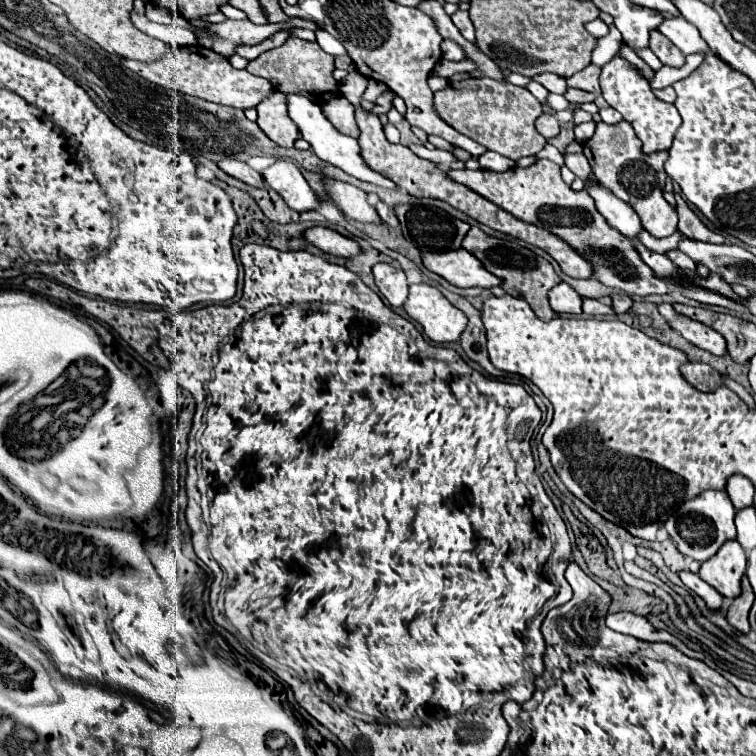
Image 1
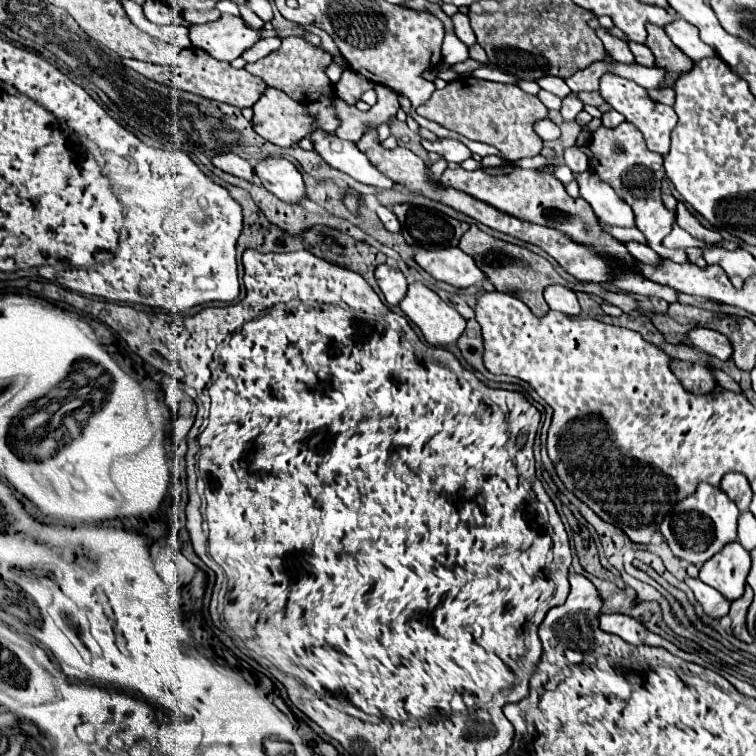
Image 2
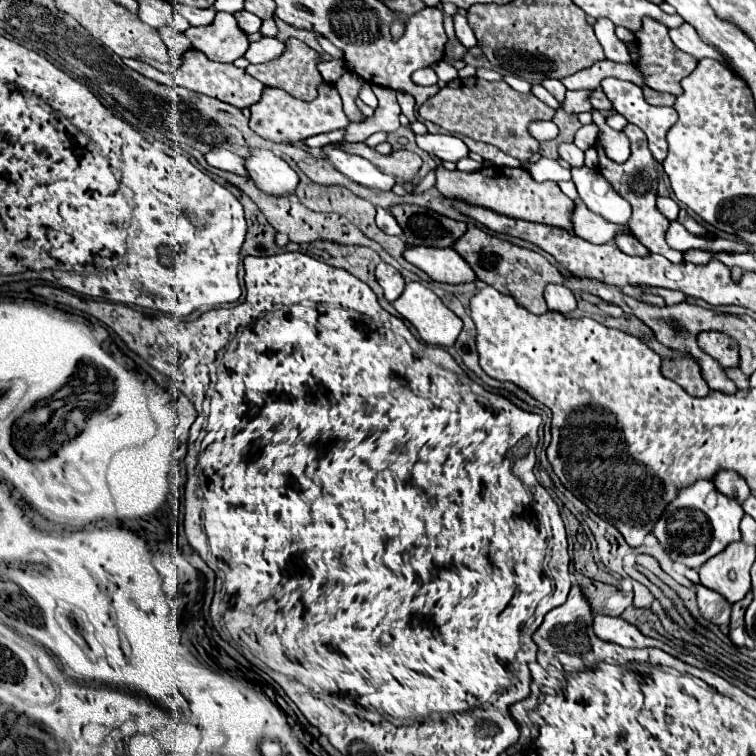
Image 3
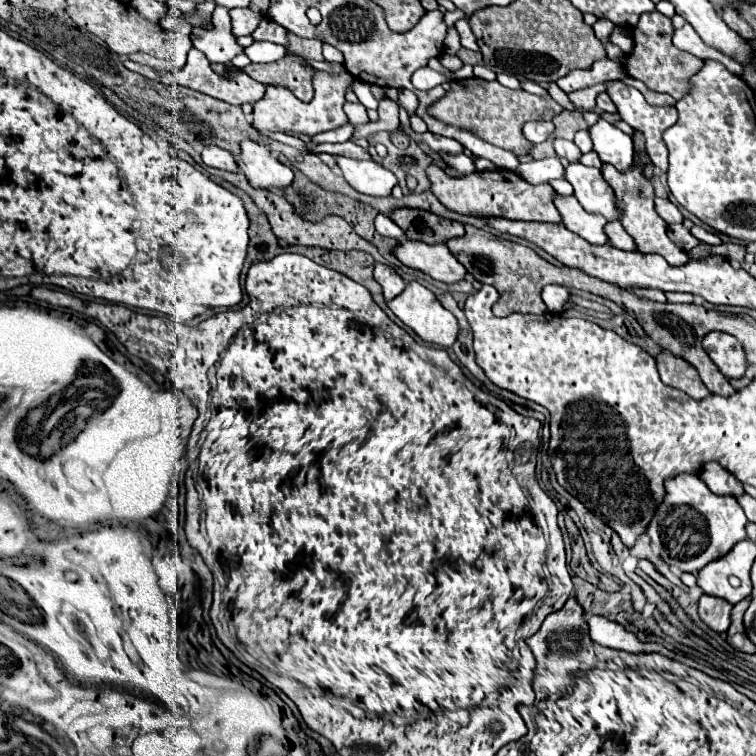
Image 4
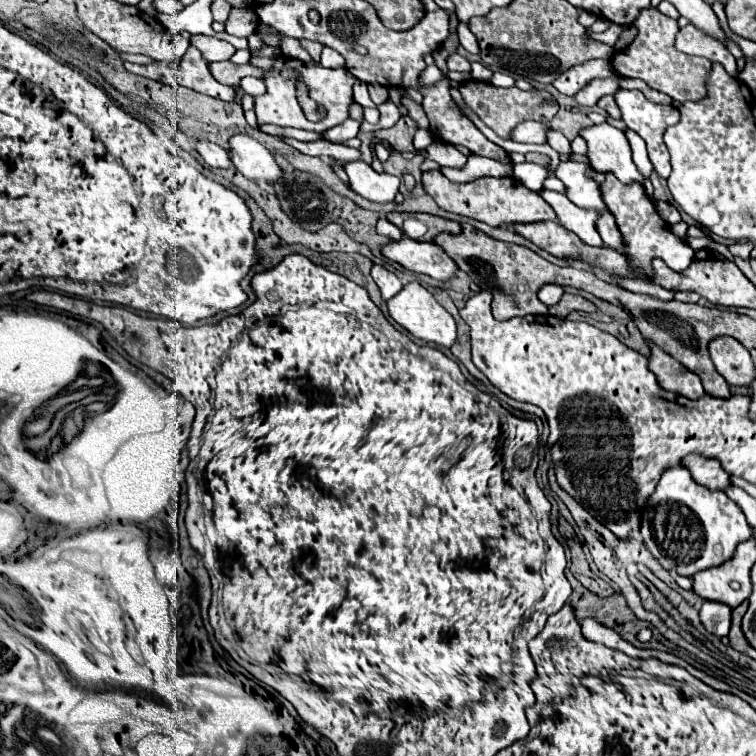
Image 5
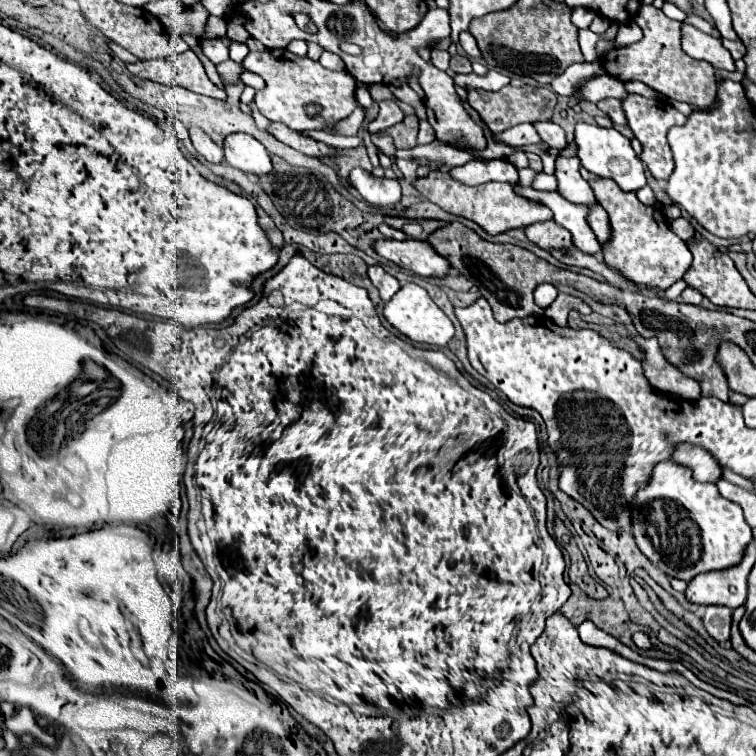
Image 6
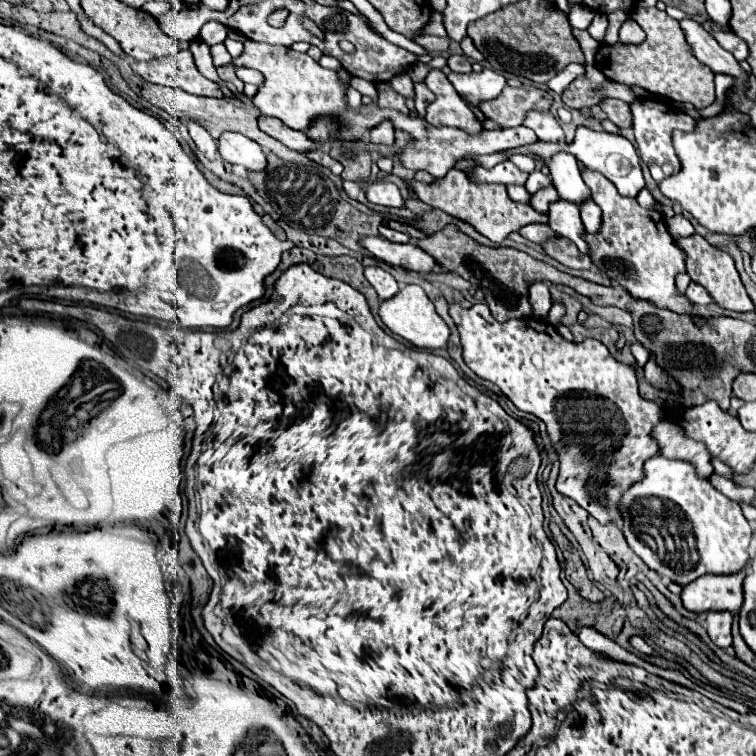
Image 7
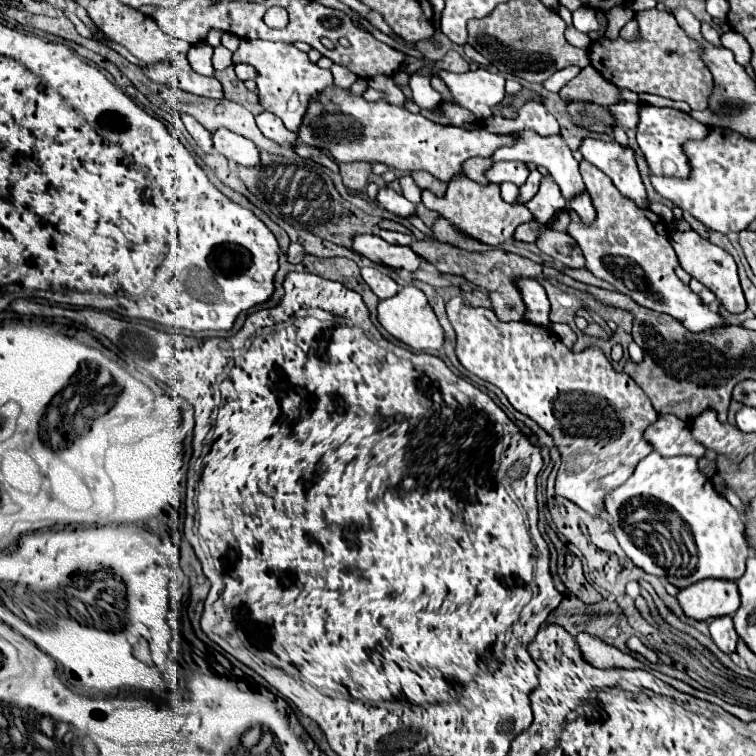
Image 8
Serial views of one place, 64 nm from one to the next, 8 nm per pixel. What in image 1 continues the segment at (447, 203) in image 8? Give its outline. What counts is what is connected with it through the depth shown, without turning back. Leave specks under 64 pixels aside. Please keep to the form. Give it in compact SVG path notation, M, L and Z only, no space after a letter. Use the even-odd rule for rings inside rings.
M536 160L528 168L510 168L506 172L490 170L450 170L456 182L476 190L480 196L492 200L496 206L504 208L522 222L534 224L538 228L550 230L568 246L572 246L586 262L592 266L592 278L604 286L622 290L626 294L666 294L668 284L660 280L652 270L640 260L638 250L630 238L624 238L616 228L612 228L604 216L598 212L594 200L586 190L572 190L560 176L560 166L550 160Z

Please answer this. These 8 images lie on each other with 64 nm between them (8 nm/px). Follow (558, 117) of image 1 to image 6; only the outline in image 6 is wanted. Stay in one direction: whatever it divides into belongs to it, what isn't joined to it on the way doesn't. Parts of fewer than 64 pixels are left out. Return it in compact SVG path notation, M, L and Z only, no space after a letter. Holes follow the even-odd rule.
M524 122L524 124L518 124L514 126L512 130L506 130L504 134L496 134L498 140L506 142L506 144L512 144L512 146L526 146L526 144L542 144L542 138L540 134L536 132L534 124L530 122Z

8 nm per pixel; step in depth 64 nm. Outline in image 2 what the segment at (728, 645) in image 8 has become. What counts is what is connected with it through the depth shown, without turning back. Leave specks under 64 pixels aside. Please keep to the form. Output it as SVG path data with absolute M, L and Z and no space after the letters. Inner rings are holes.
M686 576L684 582L686 582L688 588L694 592L696 600L702 604L702 608L704 608L704 612L706 612L708 616L712 616L712 618L722 618L722 616L728 614L730 602L728 602L722 594L718 594L718 590L714 590L712 586L704 584L702 580L690 578L690 576Z

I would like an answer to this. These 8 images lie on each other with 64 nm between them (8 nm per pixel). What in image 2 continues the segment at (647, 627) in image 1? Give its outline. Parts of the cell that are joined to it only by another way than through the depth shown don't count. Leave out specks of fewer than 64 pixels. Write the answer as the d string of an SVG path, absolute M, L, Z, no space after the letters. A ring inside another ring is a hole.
M602 614L600 626L602 626L602 630L606 630L610 634L618 634L620 638L624 638L630 644L636 644L636 646L638 644L662 646L662 648L670 650L672 654L676 654L676 656L692 662L692 654L690 652L684 652L674 642L662 638L660 634L650 632L648 628L644 628L644 624L640 620L636 620L632 616L626 616L626 614Z

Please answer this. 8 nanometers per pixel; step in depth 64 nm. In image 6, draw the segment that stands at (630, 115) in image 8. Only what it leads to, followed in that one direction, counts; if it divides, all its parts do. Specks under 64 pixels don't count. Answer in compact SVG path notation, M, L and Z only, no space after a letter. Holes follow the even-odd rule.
M604 98L598 102L598 108L608 114L612 118L614 124L626 124L626 118L624 118L624 112L622 112L622 106L616 98Z

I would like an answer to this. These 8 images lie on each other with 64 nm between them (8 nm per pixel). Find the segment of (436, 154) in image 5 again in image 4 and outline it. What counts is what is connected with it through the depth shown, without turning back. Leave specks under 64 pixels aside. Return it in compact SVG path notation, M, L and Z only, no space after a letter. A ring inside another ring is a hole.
M442 154L442 158L444 158L456 172L460 172L460 174L468 174L468 172L474 172L474 170L476 170L474 160L472 160L470 156L466 156L466 154L458 154L458 156L446 156L446 154Z

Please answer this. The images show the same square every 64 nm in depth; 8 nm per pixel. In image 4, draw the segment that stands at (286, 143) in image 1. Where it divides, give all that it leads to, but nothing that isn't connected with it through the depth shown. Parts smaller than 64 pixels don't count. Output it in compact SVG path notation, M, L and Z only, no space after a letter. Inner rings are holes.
M316 72L312 84L314 84L314 98L312 102L300 102L288 88L280 88L280 86L268 86L266 94L260 102L254 104L254 122L252 126L262 132L262 134L272 134L272 132L294 132L294 134L306 134L306 136L314 136L326 130L334 130L340 126L348 124L348 118L342 110L346 98L346 88L352 82L352 74L342 72L336 76L330 76L326 72Z

